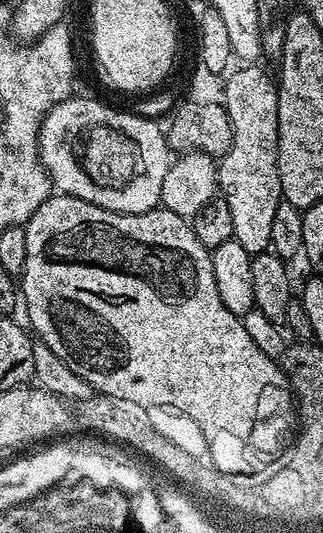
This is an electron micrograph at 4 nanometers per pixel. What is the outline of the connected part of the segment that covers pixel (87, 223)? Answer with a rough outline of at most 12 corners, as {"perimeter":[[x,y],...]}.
{"perimeter":[[53,193],[30,330],[97,395],[169,406],[264,472],[277,359],[165,208]]}

